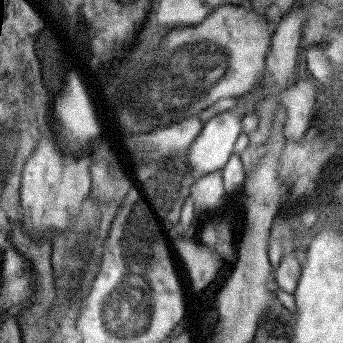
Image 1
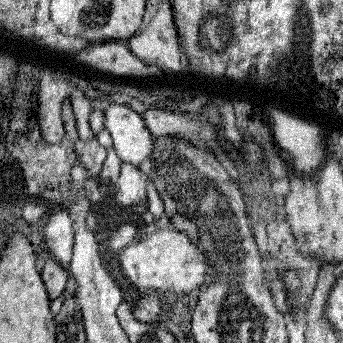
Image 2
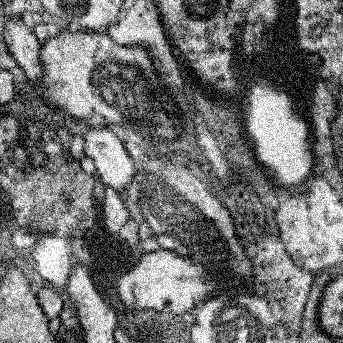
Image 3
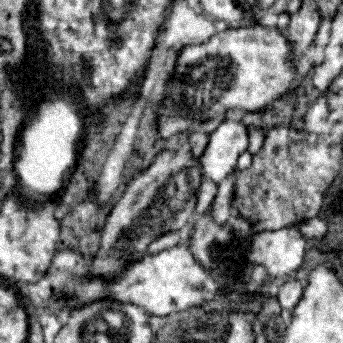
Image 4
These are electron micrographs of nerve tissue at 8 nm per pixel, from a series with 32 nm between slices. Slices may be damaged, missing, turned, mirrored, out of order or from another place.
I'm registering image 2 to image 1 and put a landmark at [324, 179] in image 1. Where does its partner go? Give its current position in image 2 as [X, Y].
[20, 178]

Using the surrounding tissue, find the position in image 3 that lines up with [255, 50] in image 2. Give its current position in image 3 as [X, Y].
[238, 14]

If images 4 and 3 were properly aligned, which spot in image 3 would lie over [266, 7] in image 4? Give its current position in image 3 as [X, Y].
[54, 15]

